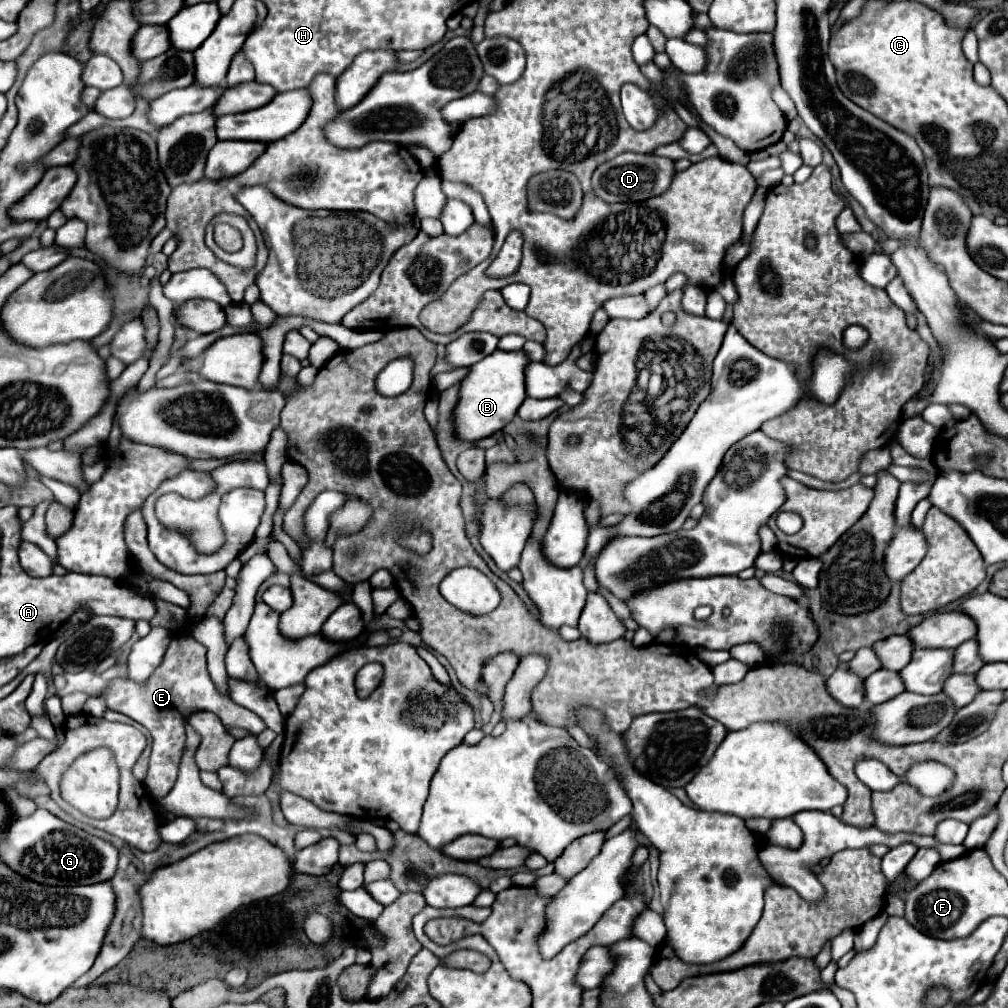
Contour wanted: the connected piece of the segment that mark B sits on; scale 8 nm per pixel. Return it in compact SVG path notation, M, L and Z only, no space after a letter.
M495 351L483 361L471 365L467 377L459 385L459 399L453 407L453 435L459 441L477 441L501 431L517 413L525 399L523 371L529 363L523 351Z

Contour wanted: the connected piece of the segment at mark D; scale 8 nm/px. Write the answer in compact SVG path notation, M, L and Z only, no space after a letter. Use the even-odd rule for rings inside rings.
M621 153L595 169L593 191L607 203L645 201L663 195L669 189L675 173L675 163L667 157L657 157L653 153Z

